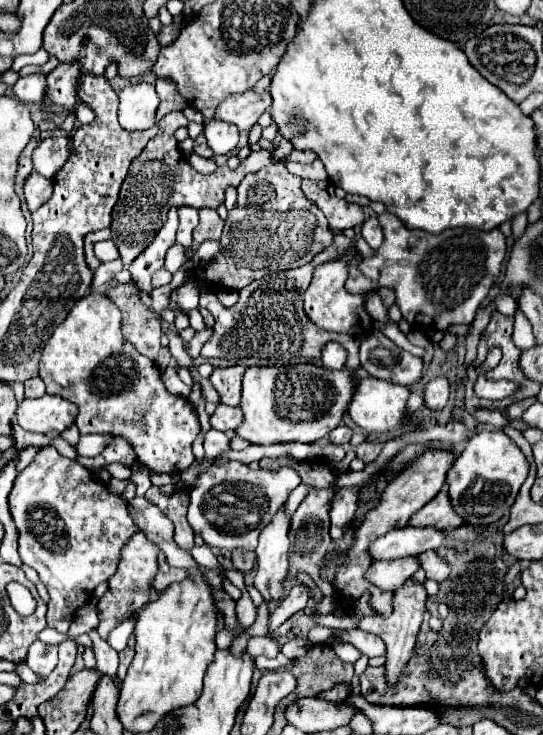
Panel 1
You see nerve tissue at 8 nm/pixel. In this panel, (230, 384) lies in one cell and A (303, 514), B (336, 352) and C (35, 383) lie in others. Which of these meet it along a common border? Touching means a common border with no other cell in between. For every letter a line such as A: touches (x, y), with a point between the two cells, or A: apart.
A: apart
B: apart
C: apart

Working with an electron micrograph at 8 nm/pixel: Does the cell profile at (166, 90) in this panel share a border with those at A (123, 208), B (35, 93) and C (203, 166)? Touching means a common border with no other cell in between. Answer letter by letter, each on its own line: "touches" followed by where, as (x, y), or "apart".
A: touches (167, 113)
B: apart
C: apart

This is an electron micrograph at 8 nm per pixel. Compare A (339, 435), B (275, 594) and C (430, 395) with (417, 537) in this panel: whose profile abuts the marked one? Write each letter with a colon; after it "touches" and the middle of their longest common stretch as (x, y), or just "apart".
A: apart
B: apart
C: apart

